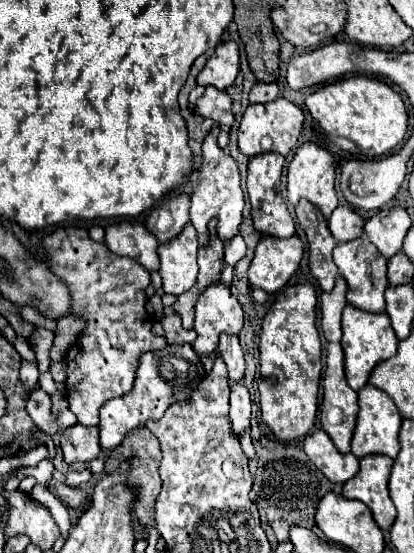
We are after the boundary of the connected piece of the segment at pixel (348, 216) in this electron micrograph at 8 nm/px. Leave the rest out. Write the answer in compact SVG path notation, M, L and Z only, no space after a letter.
M337 206L329 218L329 230L337 242L349 242L363 234L365 220L349 206Z

